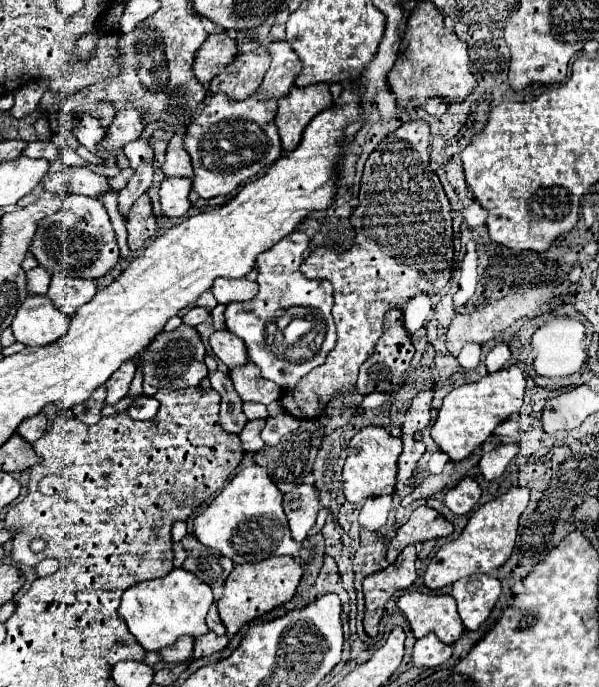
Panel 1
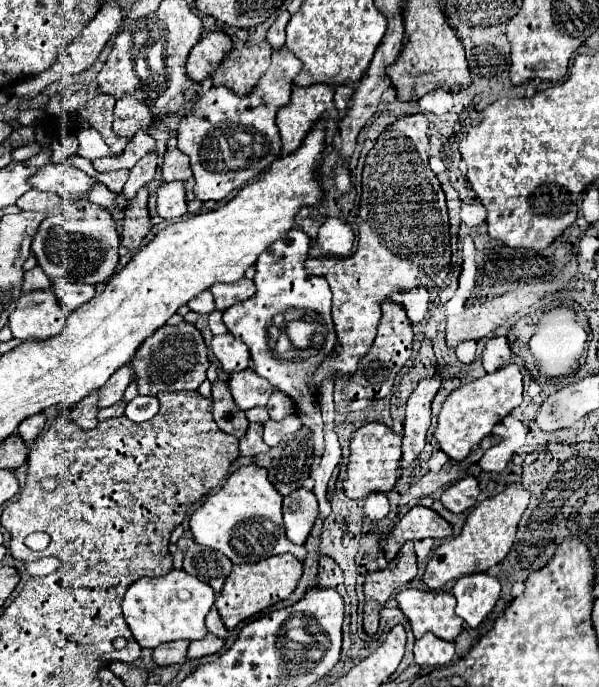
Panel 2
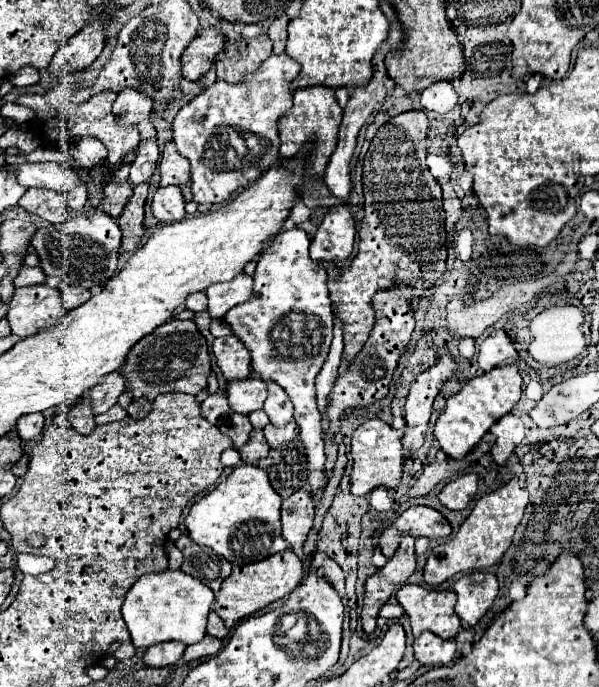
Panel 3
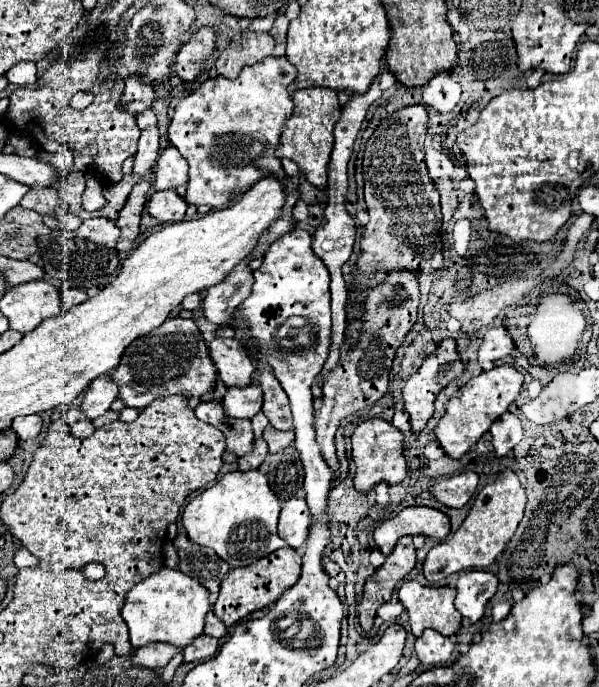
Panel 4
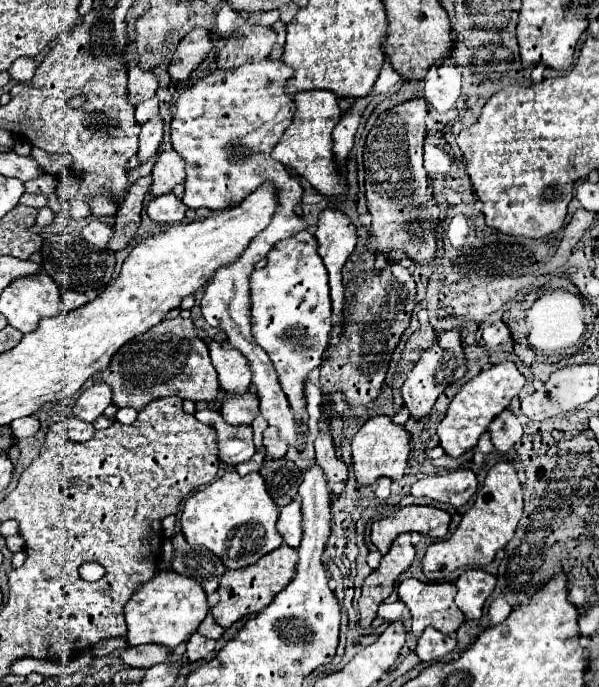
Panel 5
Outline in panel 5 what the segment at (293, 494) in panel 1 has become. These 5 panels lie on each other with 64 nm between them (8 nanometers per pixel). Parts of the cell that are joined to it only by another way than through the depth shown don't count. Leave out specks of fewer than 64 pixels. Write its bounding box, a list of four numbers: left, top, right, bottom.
[278,500,300,548]

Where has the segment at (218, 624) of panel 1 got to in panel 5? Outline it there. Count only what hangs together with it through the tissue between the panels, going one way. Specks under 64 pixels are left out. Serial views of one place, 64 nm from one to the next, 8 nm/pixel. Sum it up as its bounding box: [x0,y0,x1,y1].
[198,614,224,640]

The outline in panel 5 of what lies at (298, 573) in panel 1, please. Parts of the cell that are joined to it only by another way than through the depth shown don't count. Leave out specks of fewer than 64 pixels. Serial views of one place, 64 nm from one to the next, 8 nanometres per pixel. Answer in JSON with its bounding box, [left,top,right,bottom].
[210,544,296,628]

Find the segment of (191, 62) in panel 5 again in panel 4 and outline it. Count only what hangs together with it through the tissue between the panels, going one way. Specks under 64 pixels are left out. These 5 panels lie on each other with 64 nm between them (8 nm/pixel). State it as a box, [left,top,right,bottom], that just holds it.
[174,28,216,82]

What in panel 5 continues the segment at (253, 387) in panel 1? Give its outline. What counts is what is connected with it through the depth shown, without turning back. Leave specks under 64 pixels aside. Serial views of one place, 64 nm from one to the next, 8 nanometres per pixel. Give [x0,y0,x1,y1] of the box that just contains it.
[220,394,258,426]

